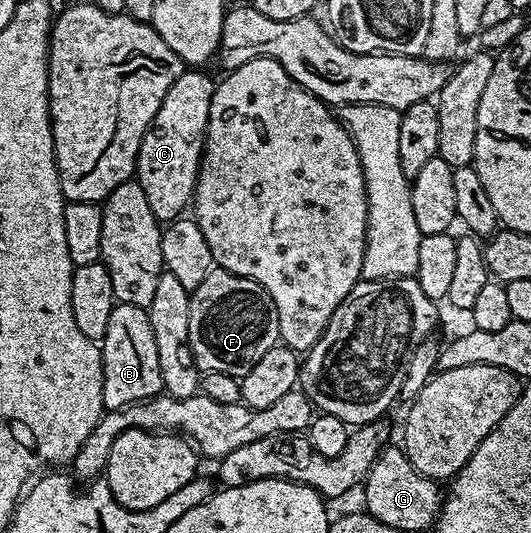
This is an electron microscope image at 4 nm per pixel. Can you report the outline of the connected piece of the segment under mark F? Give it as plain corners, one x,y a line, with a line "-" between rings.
216,267
191,293
189,343
203,373
224,373
241,379
278,341
279,320
273,299
253,279

